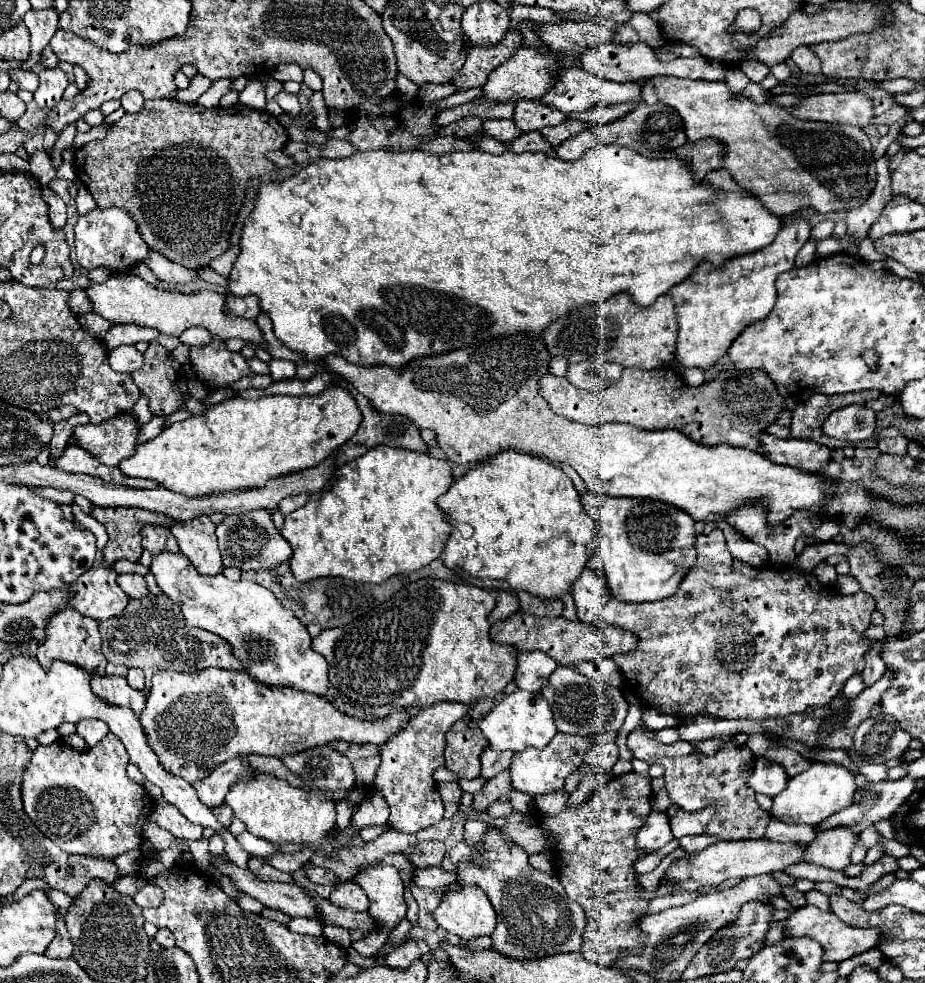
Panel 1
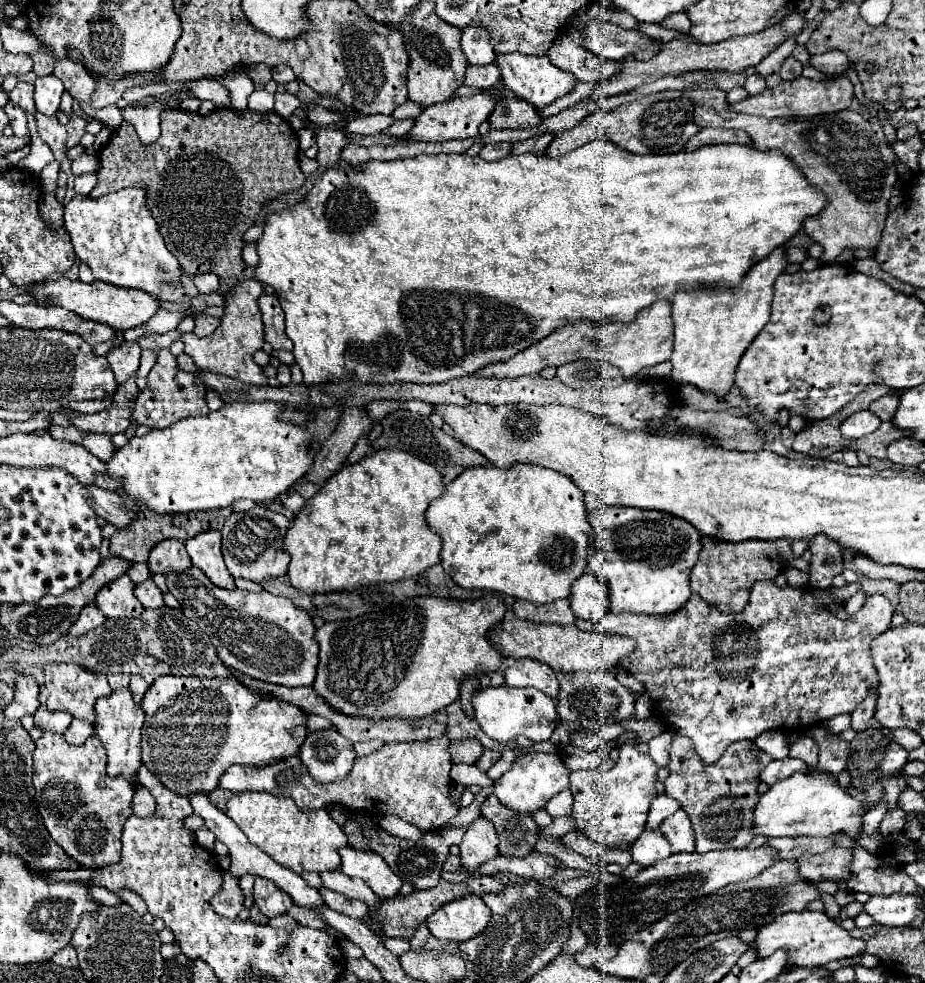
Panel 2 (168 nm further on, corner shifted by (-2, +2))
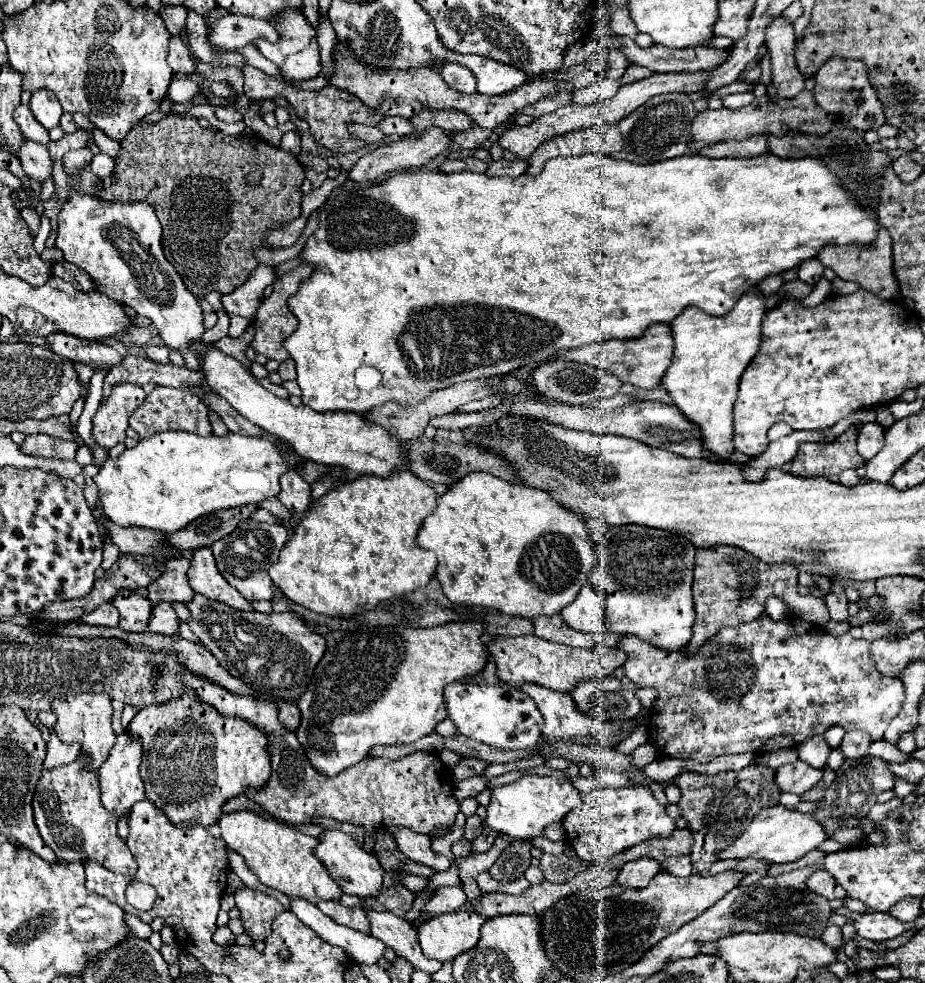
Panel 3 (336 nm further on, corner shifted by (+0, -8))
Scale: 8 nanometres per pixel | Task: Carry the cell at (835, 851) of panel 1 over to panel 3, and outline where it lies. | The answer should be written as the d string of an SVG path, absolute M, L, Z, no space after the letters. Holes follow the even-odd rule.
M816 869L810 879L806 881L808 889L826 897L826 899L844 899L846 891L836 883L836 879L832 879L832 875L824 869Z

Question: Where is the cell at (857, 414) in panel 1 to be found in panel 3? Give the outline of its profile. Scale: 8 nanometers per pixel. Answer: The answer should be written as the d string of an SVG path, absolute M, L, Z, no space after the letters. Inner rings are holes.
M878 423L862 425L858 433L858 453L864 459L872 459L884 447L884 429Z

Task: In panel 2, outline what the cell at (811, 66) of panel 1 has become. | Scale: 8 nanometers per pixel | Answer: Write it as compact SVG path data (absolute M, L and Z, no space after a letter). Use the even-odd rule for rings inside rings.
M828 51L822 55L810 55L810 65L822 73L840 75L846 67L850 67L850 61L842 51Z

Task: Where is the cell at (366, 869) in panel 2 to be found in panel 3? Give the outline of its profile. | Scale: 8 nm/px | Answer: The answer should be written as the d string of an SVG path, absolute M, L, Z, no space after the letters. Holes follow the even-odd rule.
M326 829L320 837L318 837L318 845L314 849L314 855L322 861L322 865L328 869L330 877L338 883L340 881L340 889L348 895L358 895L358 897L368 897L372 893L376 893L382 887L382 875L384 869L378 863L376 855L366 853L358 841L350 835L344 833L340 829Z

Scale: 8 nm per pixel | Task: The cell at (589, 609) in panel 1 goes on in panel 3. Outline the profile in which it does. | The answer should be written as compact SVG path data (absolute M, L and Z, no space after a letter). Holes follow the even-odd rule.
M584 585L578 597L560 611L564 623L582 633L602 633L604 617L604 597L592 587Z

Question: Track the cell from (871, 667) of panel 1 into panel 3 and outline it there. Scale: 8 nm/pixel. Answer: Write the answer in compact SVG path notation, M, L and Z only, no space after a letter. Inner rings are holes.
M850 731L844 735L838 749L844 753L846 759L862 759L862 757L866 757L870 743L872 741L864 731Z

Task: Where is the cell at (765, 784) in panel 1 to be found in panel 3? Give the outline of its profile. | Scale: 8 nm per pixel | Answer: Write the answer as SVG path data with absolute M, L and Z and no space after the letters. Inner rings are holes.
M794 761L790 765L784 765L776 771L776 783L782 791L804 795L808 789L812 789L822 779L822 769L808 767L804 761Z

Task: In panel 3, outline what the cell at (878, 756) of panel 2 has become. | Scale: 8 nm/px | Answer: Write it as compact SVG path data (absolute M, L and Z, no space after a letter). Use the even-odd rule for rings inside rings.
M864 757L860 761L844 761L842 767L836 771L834 783L824 793L820 805L812 813L814 819L826 829L828 839L832 839L836 829L842 827L856 827L858 823L848 823L848 819L862 819L876 803L876 795L886 789L894 787L894 775L888 769L888 763L876 757Z

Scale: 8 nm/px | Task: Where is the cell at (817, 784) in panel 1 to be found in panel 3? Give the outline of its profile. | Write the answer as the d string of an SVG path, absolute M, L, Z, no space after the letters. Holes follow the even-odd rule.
M768 807L762 809L752 823L748 825L748 829L734 841L734 845L730 845L728 849L718 853L718 859L760 859L768 865L780 865L780 863L792 863L802 859L808 851L816 849L822 841L826 841L824 835L824 827L808 813L798 813L798 811L790 811L786 807Z

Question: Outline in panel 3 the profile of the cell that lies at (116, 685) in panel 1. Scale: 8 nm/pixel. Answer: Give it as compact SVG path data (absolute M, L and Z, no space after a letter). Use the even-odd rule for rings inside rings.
M124 733L124 735L118 735L116 737L116 745L112 747L108 759L104 761L104 765L98 771L100 791L102 791L102 803L118 819L120 817L128 817L130 811L132 811L132 805L144 799L144 783L142 783L140 773L138 773L140 761L142 761L140 741L138 739L132 739L130 733Z

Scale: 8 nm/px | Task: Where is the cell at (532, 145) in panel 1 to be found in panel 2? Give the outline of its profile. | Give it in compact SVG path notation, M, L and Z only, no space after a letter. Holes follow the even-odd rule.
M504 141L504 143L490 143L490 145L484 145L482 151L480 151L480 157L484 161L498 161L506 155L512 153L512 141Z

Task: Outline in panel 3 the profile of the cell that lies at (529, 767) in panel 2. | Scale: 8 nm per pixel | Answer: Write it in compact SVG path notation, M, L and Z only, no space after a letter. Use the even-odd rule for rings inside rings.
M522 775L518 781L500 785L492 791L490 805L486 807L486 825L512 839L534 839L544 835L550 823L562 821L566 813L578 809L582 803L580 791L564 779L542 777L542 775Z

